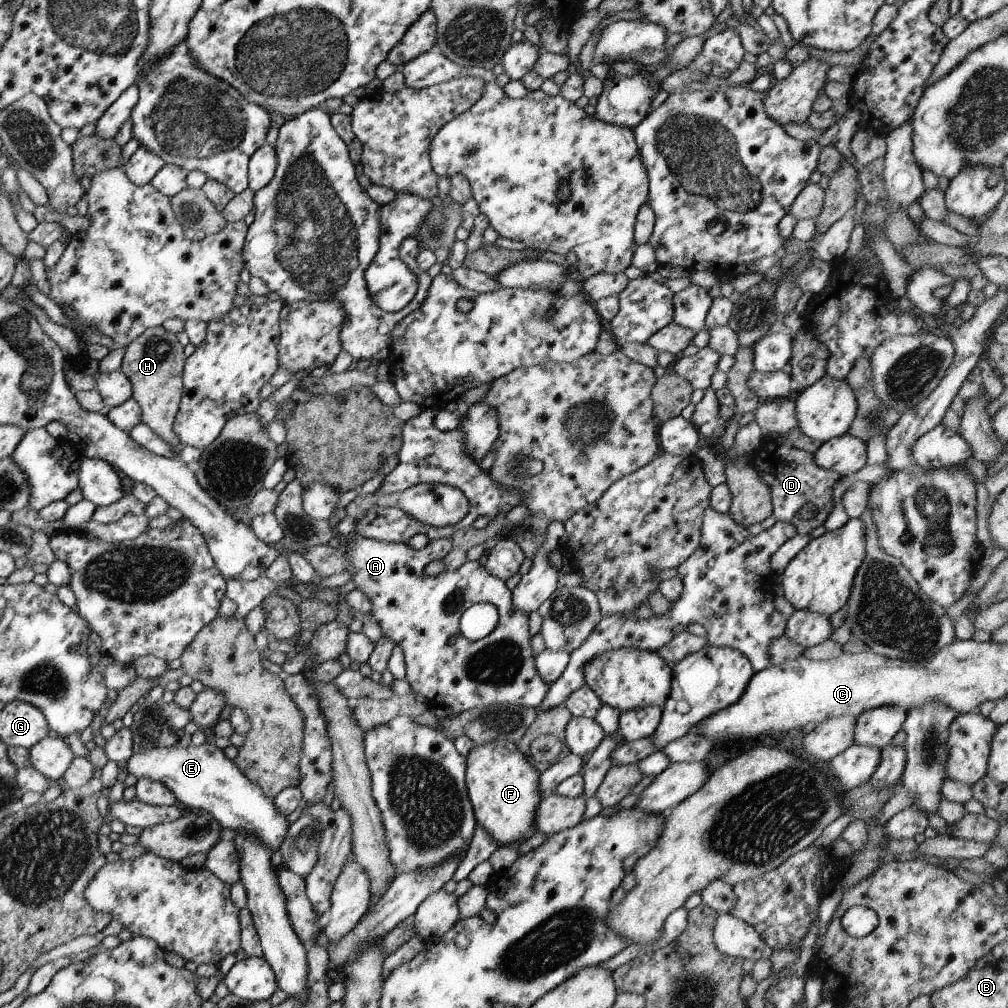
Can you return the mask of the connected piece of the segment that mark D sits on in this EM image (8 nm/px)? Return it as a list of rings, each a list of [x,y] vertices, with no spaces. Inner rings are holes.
[[[764,435],[763,441],[749,456],[750,465],[759,476],[759,480],[769,488],[772,502],[772,515],[776,521],[783,521],[795,527],[796,534],[807,535],[813,528],[822,526],[825,518],[833,509],[837,495],[833,492],[833,484],[841,478],[837,472],[819,468],[813,462],[811,452],[805,452],[799,448],[793,448],[783,435]],[[803,504],[813,504],[817,514],[809,520],[799,518],[797,510]]]

